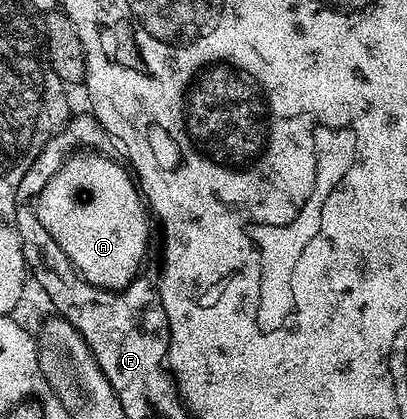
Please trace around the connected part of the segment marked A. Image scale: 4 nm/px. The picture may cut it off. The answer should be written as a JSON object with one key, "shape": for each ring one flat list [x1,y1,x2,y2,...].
{"shape":[[82,149,70,155,58,167,51,181,43,185,43,193,39,193,35,200,35,210,43,229,51,233,55,245,59,245,63,253,67,253,73,268,87,282,102,287,105,291,121,291,138,278,140,271,137,270,149,247,150,216,134,176,124,166,121,168,115,160,108,159,105,155,96,155,95,152,93,149]]}

